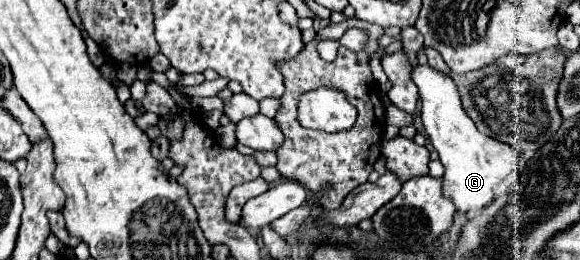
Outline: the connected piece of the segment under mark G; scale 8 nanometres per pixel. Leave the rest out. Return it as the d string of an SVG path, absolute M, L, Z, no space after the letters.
M418 64L412 68L412 82L420 90L422 124L432 146L438 150L440 162L446 168L444 194L452 198L456 210L462 214L468 214L470 210L482 210L496 198L496 194L500 192L500 184L512 174L516 152L504 142L488 138L476 128L472 118L462 108L458 88L448 74L432 66Z

